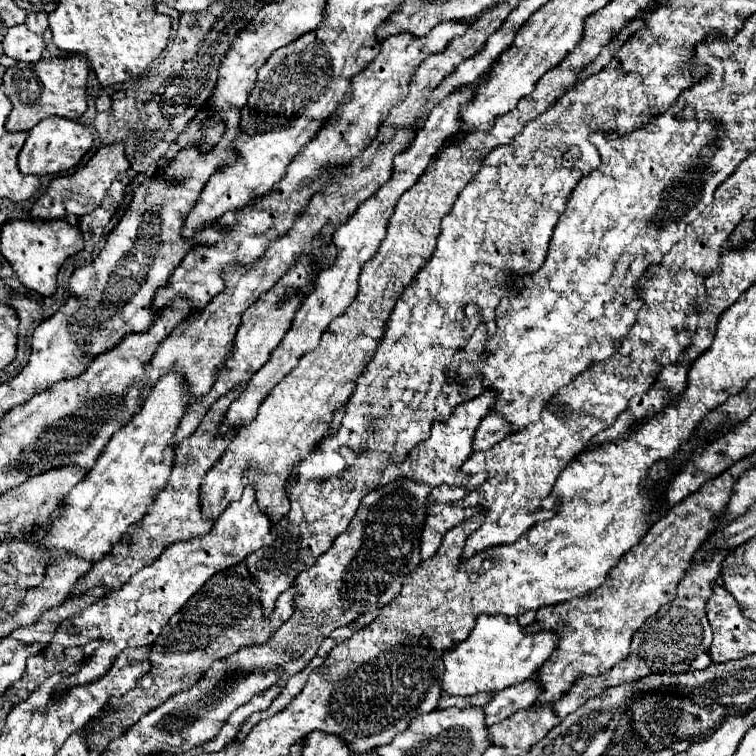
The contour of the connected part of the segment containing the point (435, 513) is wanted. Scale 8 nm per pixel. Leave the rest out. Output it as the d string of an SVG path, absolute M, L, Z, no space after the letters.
M433 488L429 494L429 508L421 534L421 560L427 560L437 552L447 530L477 512L475 508L461 508L457 504L469 494L467 488L449 488L447 492L451 492L451 500L447 502L443 502L443 488Z

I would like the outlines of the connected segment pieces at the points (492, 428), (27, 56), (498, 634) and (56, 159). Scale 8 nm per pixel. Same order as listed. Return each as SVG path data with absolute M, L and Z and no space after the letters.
M489 412L479 428L477 428L477 434L475 434L475 442L473 442L473 450L479 452L479 450L487 450L491 448L493 444L501 442L505 436L511 434L511 428L509 424L505 424L505 420L501 420L501 416L497 416L497 412Z
M25 24L9 28L3 38L3 50L7 56L21 62L39 62L45 50L45 42L41 36L33 34Z
M481 614L469 638L457 644L451 652L443 654L445 674L441 678L441 688L451 696L471 696L475 692L503 690L517 682L523 682L541 668L541 664L551 656L553 648L559 644L559 636L549 630L527 634L515 618L509 616L489 616Z
M53 116L53 118L45 118L41 120L33 130L29 130L29 136L25 140L25 146L19 152L19 170L23 174L59 174L65 170L71 170L75 164L79 164L79 160L85 156L85 152L91 148L93 144L93 136L91 132L81 126L79 122L61 118L61 116Z

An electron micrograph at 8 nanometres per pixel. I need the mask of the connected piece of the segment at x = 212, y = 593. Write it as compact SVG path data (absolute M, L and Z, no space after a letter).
M241 562L233 568L225 568L225 572L217 572L177 614L171 616L167 626L161 630L149 652L151 670L125 696L119 700L109 700L109 706L115 704L119 714L111 714L105 720L99 720L95 726L95 736L89 744L91 750L105 744L105 732L119 736L125 728L133 726L141 716L157 708L169 696L191 688L217 658L235 654L241 646L247 644L267 642L273 632L275 628L267 630L267 616L263 614L259 602L257 582L249 576L245 564Z

